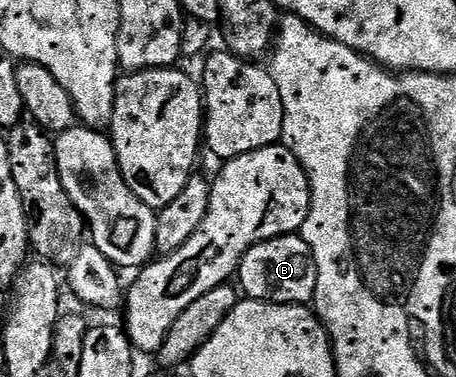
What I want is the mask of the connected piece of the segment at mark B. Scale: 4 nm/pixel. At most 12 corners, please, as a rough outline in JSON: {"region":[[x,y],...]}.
{"region":[[298,234],[252,246],[236,273],[249,299],[309,305],[318,271]]}

